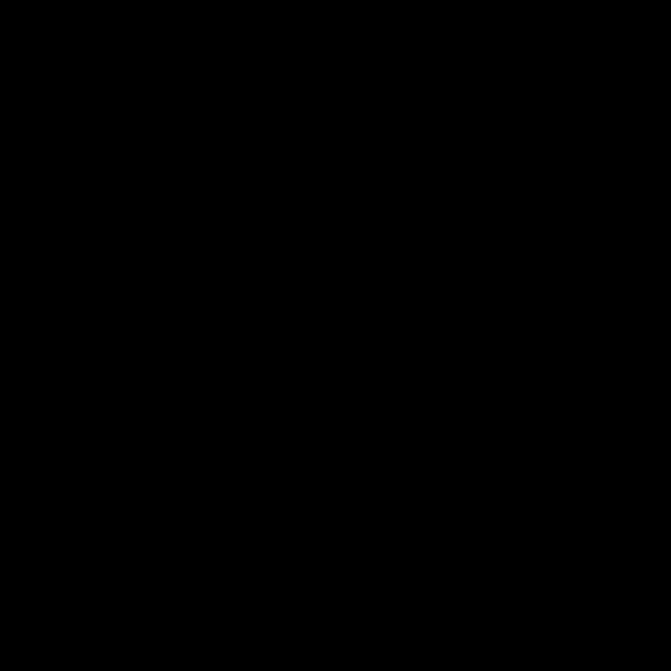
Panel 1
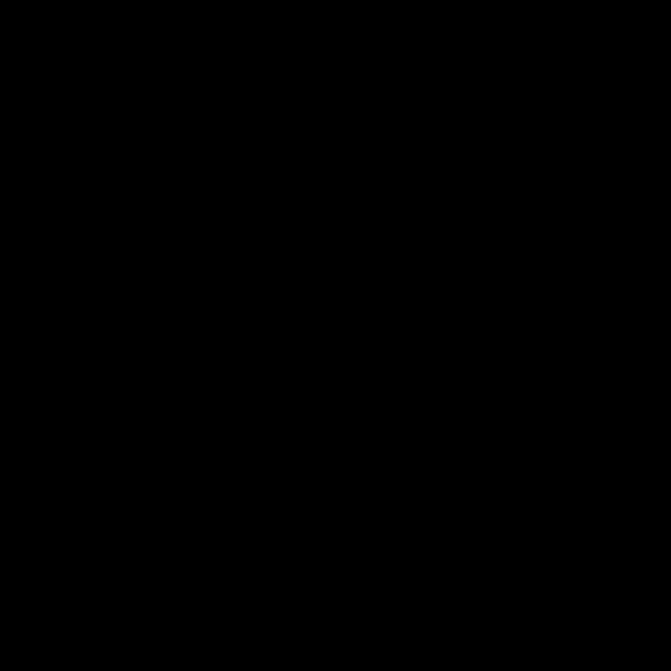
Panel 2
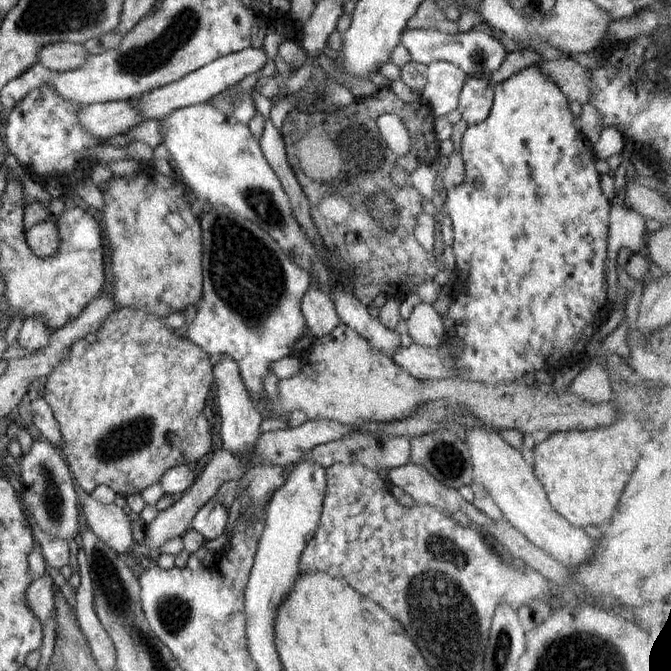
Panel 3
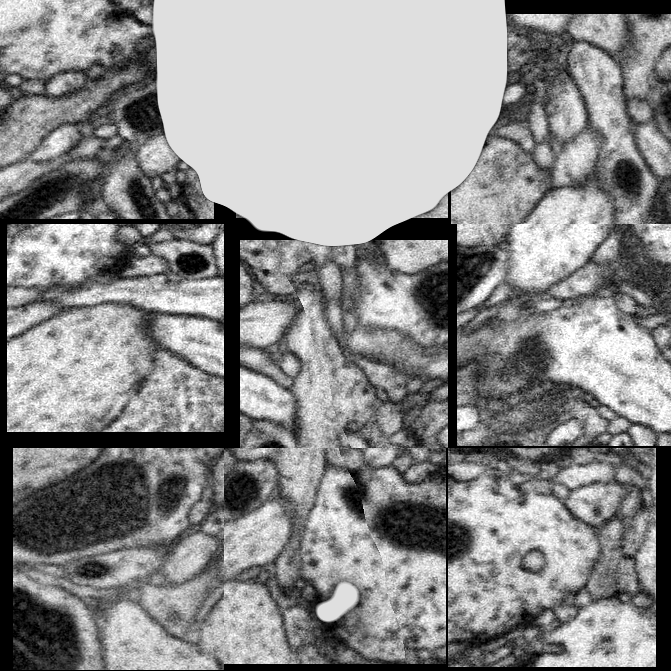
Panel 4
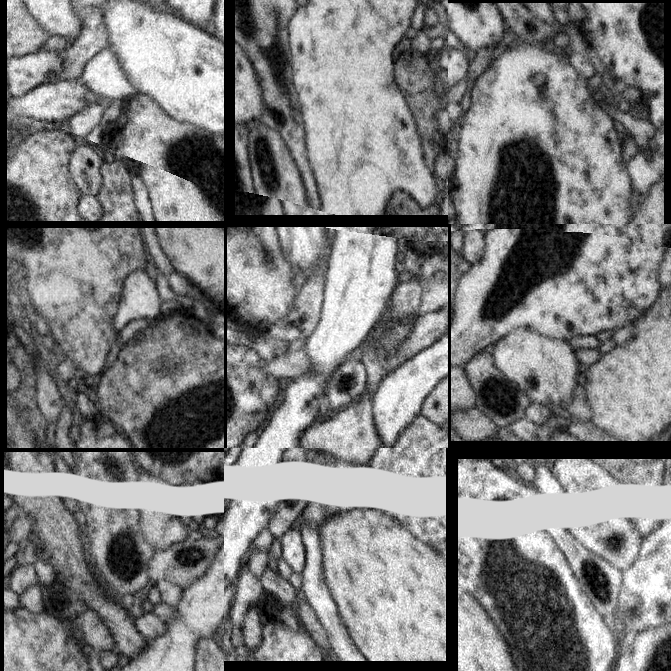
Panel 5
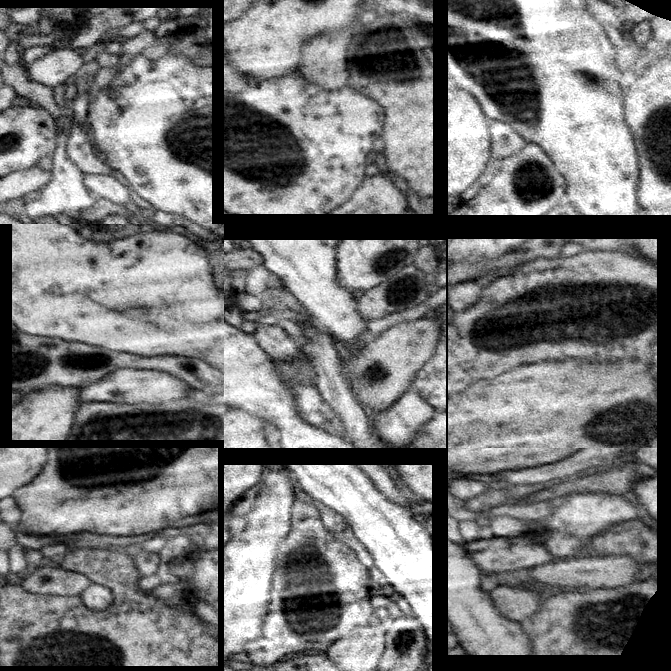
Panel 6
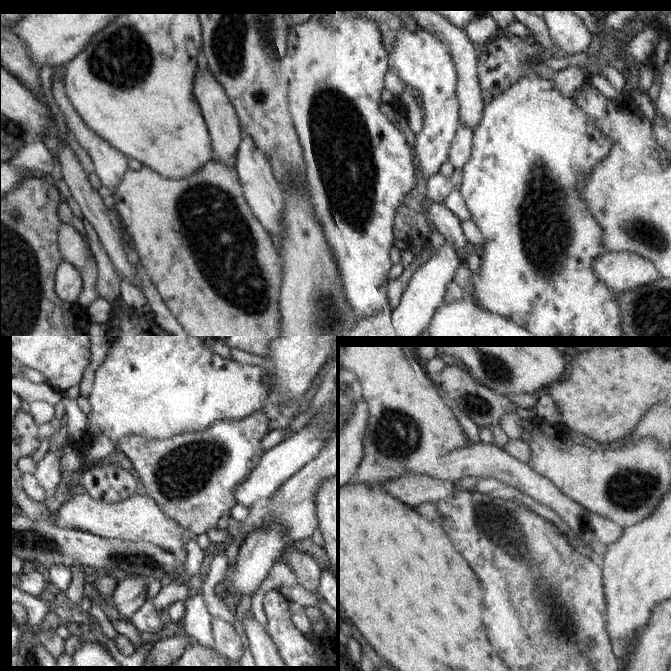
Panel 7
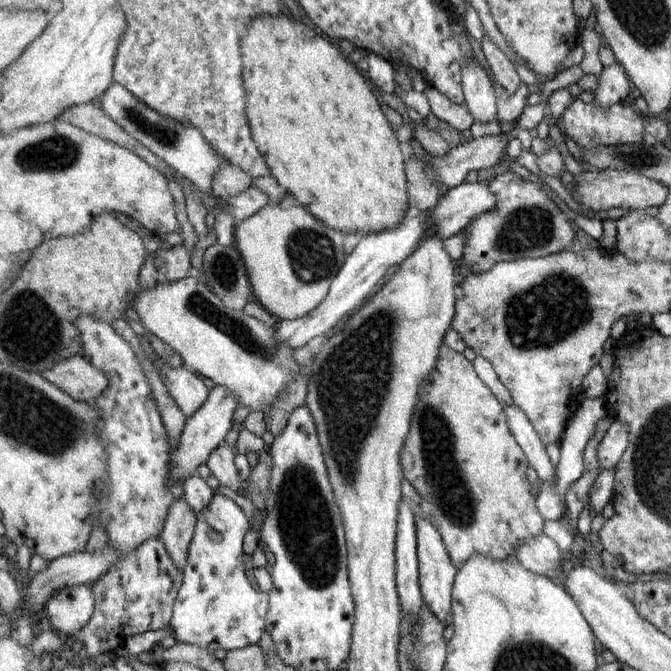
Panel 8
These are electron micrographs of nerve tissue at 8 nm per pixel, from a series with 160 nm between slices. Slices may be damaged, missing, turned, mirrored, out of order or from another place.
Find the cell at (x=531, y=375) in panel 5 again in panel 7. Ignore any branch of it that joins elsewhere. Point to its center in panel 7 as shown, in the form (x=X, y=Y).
(x=507, y=357)

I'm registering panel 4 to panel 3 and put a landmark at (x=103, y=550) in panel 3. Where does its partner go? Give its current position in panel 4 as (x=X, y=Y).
(x=129, y=162)

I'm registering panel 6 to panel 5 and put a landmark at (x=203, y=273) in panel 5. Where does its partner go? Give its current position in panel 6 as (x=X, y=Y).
(x=179, y=503)

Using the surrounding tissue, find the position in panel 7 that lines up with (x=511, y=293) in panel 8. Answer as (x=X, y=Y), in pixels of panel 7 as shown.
(x=190, y=408)

